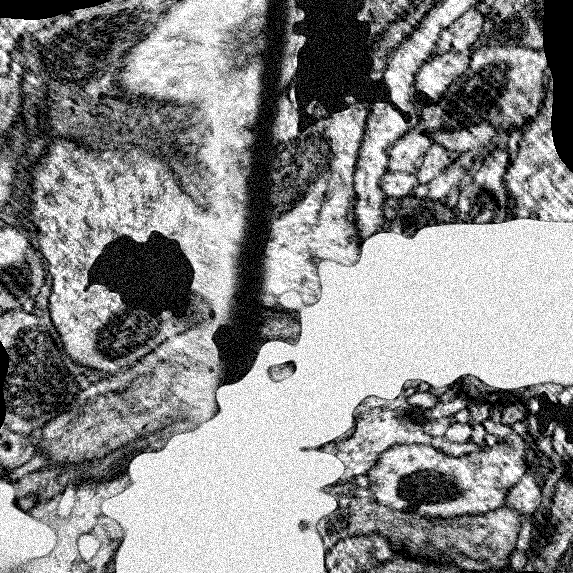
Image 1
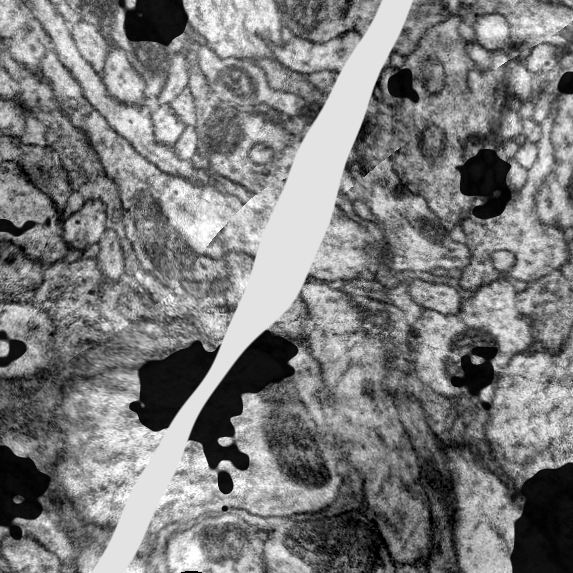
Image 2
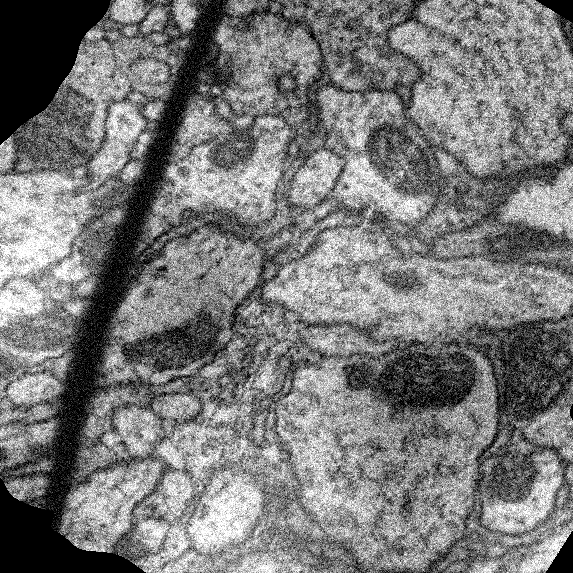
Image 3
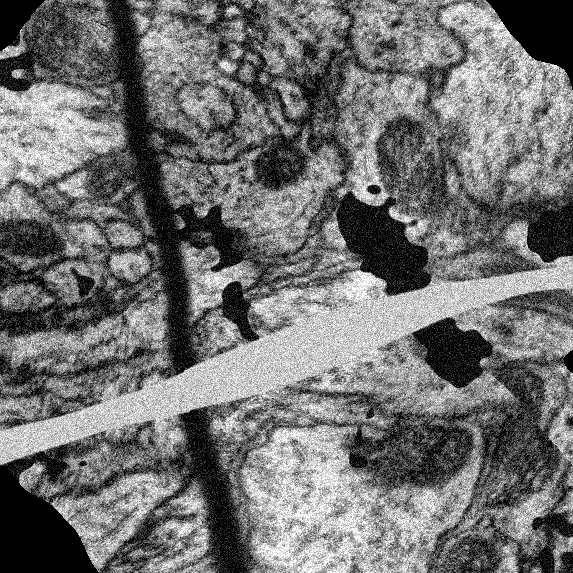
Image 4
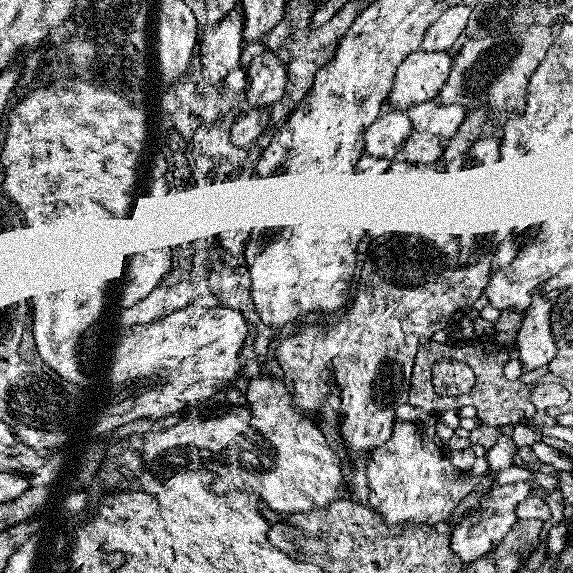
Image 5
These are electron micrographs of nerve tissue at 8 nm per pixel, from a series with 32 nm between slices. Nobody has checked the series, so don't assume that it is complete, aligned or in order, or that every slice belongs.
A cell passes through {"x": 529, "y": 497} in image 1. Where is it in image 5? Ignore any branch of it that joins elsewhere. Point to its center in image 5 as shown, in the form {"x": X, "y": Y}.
{"x": 533, "y": 508}

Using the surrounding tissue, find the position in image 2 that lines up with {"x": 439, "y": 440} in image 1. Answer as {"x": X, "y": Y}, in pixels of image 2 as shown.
{"x": 532, "y": 175}

